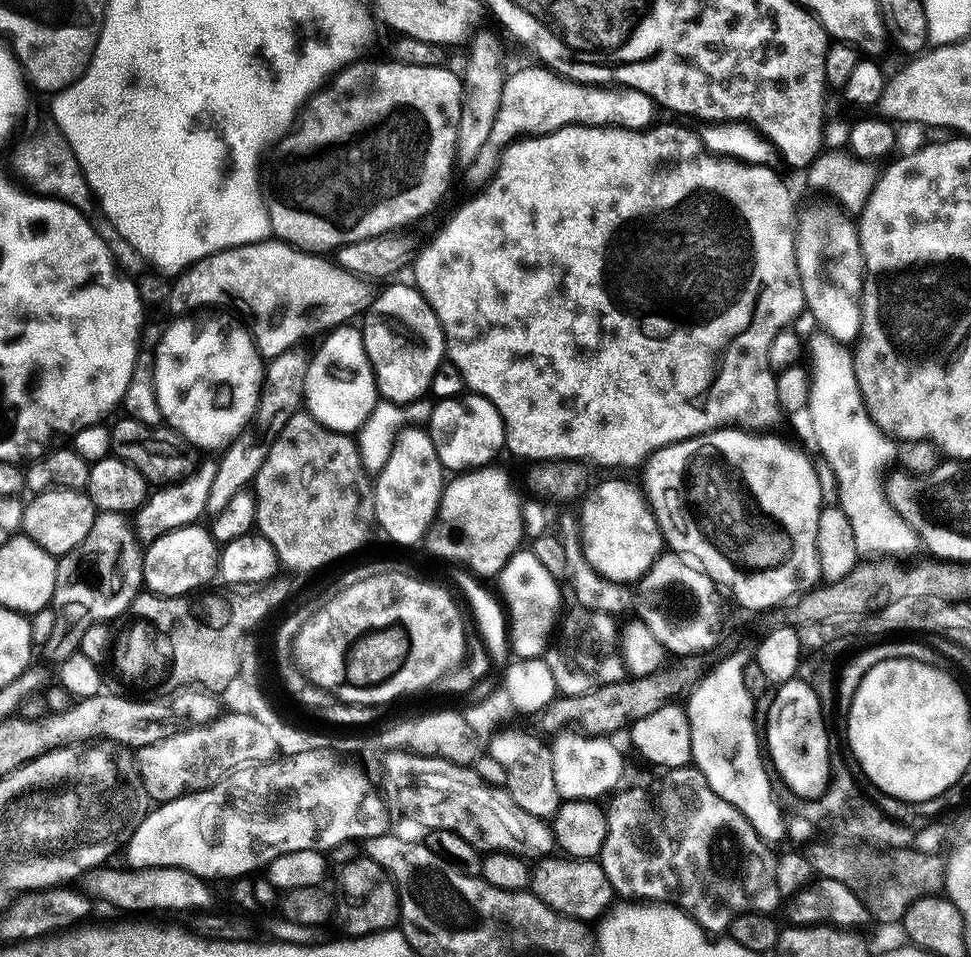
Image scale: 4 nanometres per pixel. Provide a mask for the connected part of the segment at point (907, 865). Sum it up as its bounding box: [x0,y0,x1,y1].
[806,842,945,924]

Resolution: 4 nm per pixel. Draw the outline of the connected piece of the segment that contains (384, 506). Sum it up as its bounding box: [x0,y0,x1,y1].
[374,427,446,544]

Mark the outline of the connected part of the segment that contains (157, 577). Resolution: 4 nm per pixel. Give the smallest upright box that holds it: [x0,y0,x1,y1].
[140,524,220,596]

